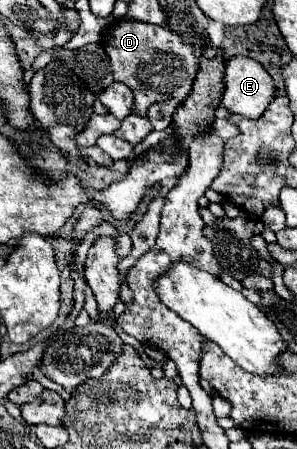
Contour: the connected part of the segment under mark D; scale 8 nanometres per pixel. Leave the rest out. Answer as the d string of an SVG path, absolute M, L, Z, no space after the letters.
M118 22L106 32L102 44L110 56L114 80L128 84L134 92L134 112L146 112L152 102L166 100L166 96L184 100L190 94L198 62L192 46L182 44L182 38L168 28L146 22Z

